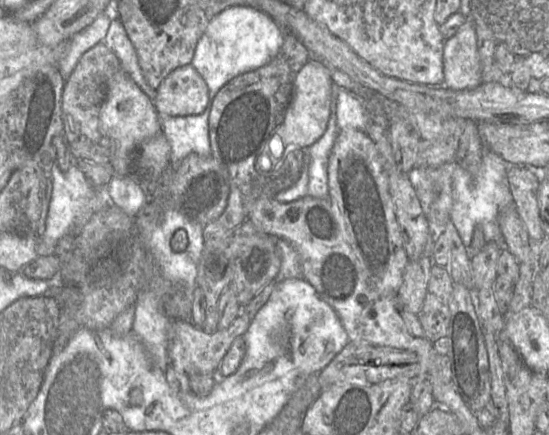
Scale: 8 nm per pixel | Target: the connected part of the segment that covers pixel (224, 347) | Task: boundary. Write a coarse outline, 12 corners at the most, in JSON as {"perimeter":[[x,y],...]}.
{"perimeter":[[252,318],[206,334],[190,321],[168,332],[170,365],[214,374]]}

